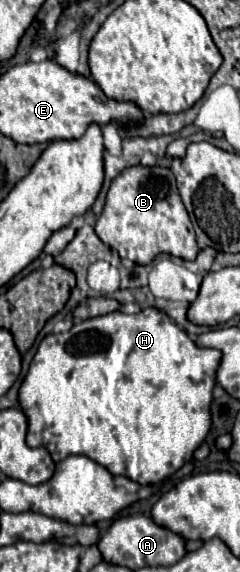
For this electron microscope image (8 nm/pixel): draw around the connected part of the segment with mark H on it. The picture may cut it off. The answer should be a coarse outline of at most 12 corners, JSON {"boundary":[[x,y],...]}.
{"boundary":[[164,312],[48,334],[26,444],[158,484],[206,436],[220,350]]}

